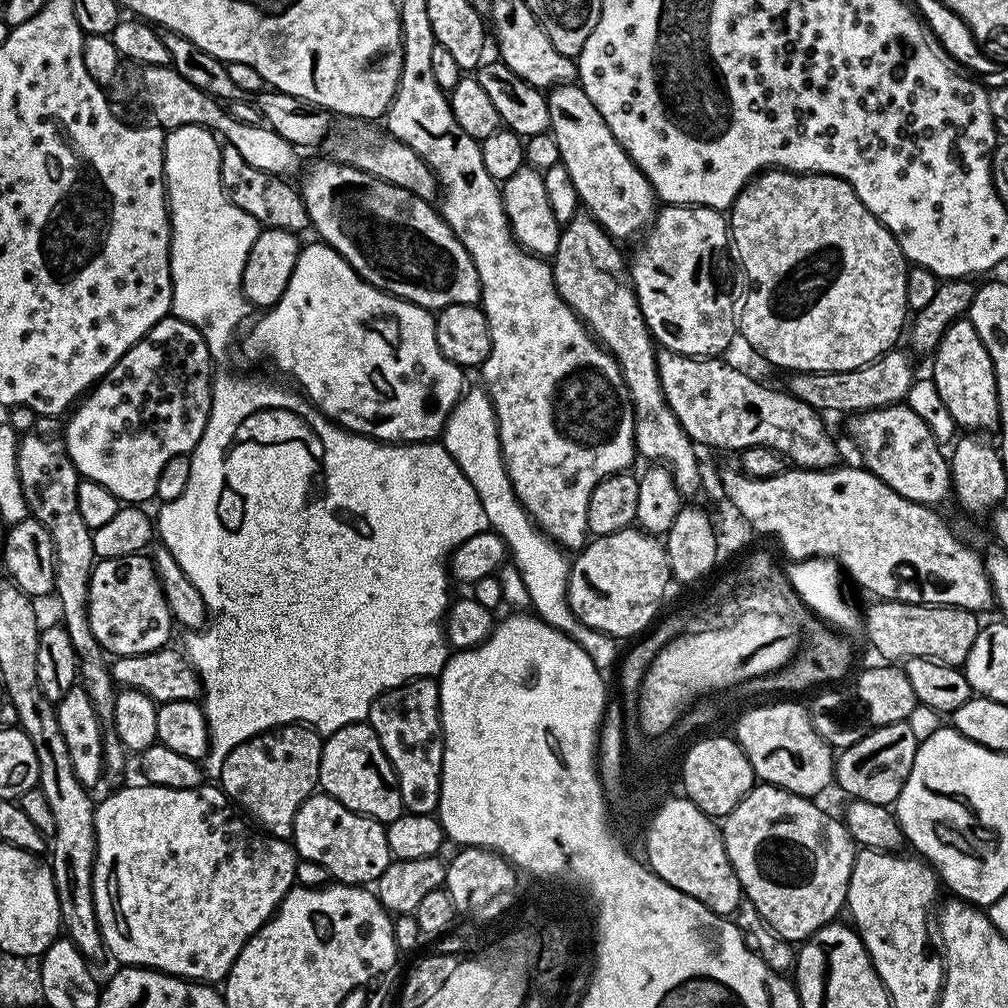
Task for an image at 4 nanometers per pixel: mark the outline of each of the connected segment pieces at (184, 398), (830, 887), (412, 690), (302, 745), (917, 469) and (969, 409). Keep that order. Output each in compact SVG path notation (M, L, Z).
M159 320L67 417L62 439L81 477L106 486L129 505L151 501L162 466L175 456L188 456L206 430L212 409L212 363L206 338L189 320Z
M757 783L751 792L746 793L738 802L738 806L728 816L723 817L722 831L724 833L724 849L732 863L732 869L738 874L738 882L740 883L743 895L746 897L747 903L752 904L758 910L760 917L764 919L784 940L789 942L803 942L817 932L819 928L824 928L827 924L833 923L837 919L836 916L845 907L848 899L848 887L850 886L850 874L852 867L856 861L857 845L854 843L852 836L844 827L839 819L836 820L828 812L823 812L807 796L799 796L793 792L786 791L785 788L775 788L773 784Z
M421 678L399 684L397 688L386 688L375 697L366 713L367 723L371 724L386 758L394 766L398 790L402 794L405 812L433 815L440 807L440 783L442 782L442 758L444 757L444 731L440 725L440 685L435 679Z
M286 722L280 728L269 728L261 731L258 736L250 737L246 742L236 744L234 750L230 750L226 754L226 758L220 761L219 787L224 789L229 800L239 805L268 835L276 836L280 840L291 841L294 830L294 814L298 814L298 806L302 806L302 802L306 802L306 798L310 798L317 791L323 749L324 740L321 733L303 723Z
M907 403L891 404L885 408L875 408L869 412L857 412L849 415L848 432L852 435L852 440L856 443L856 448L860 451L863 467L869 472L873 472L886 486L890 486L902 498L913 500L919 504L929 506L940 506L944 499L949 499L952 492L952 470L950 467L949 457L943 452L941 441L930 434L930 426L914 414L914 410L908 408Z
M967 318L955 320L942 334L936 351L931 353L932 372L930 378L938 390L938 398L946 402L950 418L954 418L957 429L972 434L988 434L1000 422L1000 403L996 389L994 366L978 330L974 330L972 321Z

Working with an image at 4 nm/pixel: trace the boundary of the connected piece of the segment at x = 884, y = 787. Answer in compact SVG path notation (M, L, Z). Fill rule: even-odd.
M891 724L881 728L873 727L872 732L865 731L854 746L843 749L834 760L834 780L845 792L845 797L866 802L878 802L889 806L895 805L902 794L902 786L906 786L906 778L910 778L910 770L914 766L916 740L910 726Z

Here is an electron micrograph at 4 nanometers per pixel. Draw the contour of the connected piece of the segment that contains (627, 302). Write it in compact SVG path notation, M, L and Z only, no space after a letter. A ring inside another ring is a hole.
M587 211L577 212L576 217L563 225L558 238L558 250L550 258L554 282L558 294L568 303L570 310L584 323L596 338L597 344L616 359L620 367L622 378L628 387L628 393L632 399L632 408L636 411L636 450L641 457L645 456L648 462L655 462L672 473L676 488L681 497L688 498L701 491L699 466L701 459L696 456L697 445L682 430L678 418L674 418L674 410L666 402L662 394L662 382L658 378L658 366L656 365L657 345L652 339L652 333L648 331L644 315L640 309L640 303L636 297L636 291L632 289L629 269L626 267L626 256L620 253L621 245L608 231L588 215Z

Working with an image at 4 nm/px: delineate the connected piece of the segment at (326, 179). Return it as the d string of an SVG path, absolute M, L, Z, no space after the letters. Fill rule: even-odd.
M327 163L316 164L309 170L308 177L304 180L304 188L302 187L304 208L307 210L311 227L313 230L315 228L319 234L317 237L323 243L330 245L333 250L342 254L342 258L346 258L346 262L350 262L352 269L363 280L370 282L376 288L381 288L383 292L388 292L391 296L409 300L412 304L417 304L429 310L439 310L448 304L480 304L480 279L478 278L478 270L474 270L474 262L470 258L470 254L466 254L462 242L458 242L454 230L450 230L450 226L444 221L444 217L440 215L439 211L429 201L418 198L414 194L410 194L409 191L394 186L392 183L382 182L380 179L370 176L357 168L350 167L347 164Z

